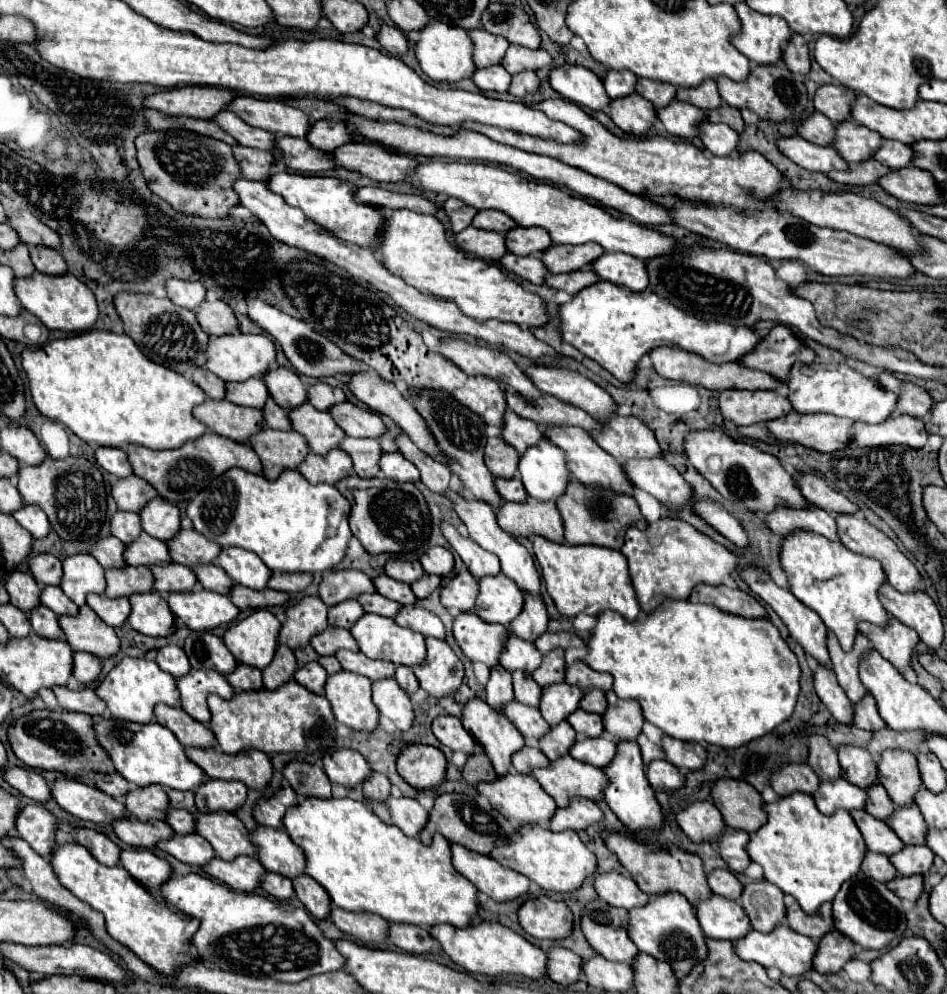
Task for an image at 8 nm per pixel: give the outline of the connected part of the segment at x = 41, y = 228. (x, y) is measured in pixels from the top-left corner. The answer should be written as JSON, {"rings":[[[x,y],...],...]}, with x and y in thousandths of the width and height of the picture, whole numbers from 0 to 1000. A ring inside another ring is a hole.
{"rings":[[[19,212],[8,216],[11,226],[21,234],[23,244],[27,246],[46,246],[53,251],[65,253],[65,242],[63,236],[55,230],[51,230],[46,224],[42,224],[34,214],[30,212]]]}

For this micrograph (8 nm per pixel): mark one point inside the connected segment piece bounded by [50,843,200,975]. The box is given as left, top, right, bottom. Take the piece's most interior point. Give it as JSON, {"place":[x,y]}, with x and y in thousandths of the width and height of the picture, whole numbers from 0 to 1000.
{"place":[152,928]}

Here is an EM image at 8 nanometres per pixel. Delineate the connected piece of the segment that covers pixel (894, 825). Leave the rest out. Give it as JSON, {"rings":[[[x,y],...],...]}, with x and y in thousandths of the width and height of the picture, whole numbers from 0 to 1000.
{"rings":[[[967,810],[959,814],[946,814],[944,820],[936,826],[940,834],[944,834],[946,840],[957,850],[976,850],[978,848],[978,838],[980,838],[980,828],[976,826],[971,814]]]}

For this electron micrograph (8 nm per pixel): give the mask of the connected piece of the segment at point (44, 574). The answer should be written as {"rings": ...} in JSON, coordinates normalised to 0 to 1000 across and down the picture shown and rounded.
{"rings":[[[38,558],[30,562],[30,570],[36,578],[36,582],[49,591],[49,589],[63,589],[65,585],[65,566],[57,558]]]}

